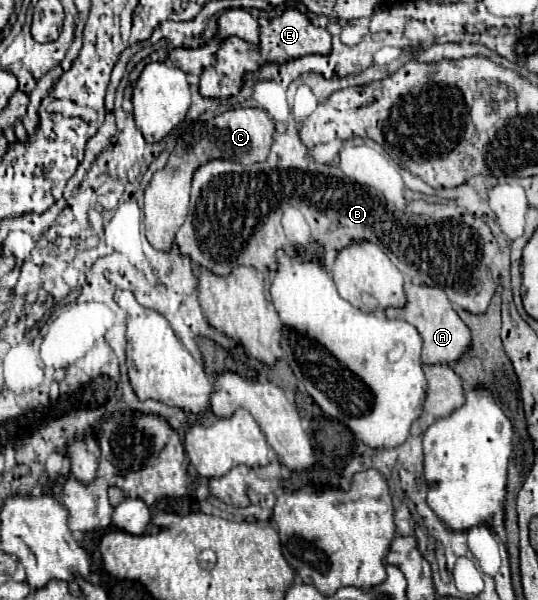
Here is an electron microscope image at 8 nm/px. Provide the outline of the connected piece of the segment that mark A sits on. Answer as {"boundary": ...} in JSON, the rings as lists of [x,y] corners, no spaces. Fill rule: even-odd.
{"boundary":[[[406,283],[404,291],[408,299],[406,305],[400,309],[388,307],[386,315],[390,319],[404,319],[418,329],[418,333],[422,335],[422,363],[434,365],[434,363],[450,363],[460,359],[470,345],[470,329],[458,317],[446,293],[440,287],[426,287],[414,283]]]}

